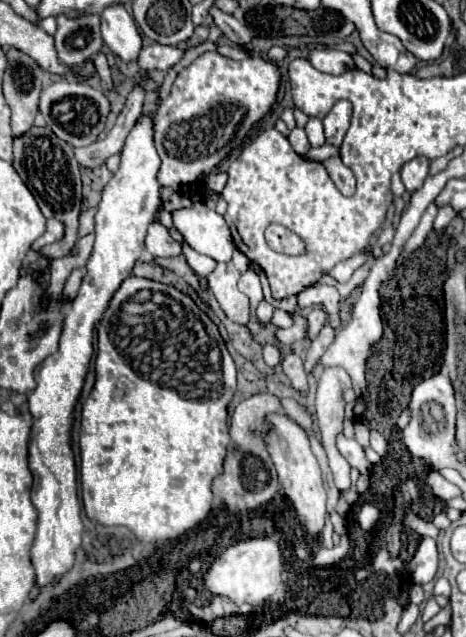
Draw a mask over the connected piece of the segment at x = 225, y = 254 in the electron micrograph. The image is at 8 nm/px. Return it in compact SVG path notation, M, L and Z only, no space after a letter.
M191 192L191 206L175 210L173 226L181 232L183 242L187 242L195 252L211 256L215 262L231 260L235 244L227 222L215 210L211 210L199 192Z

